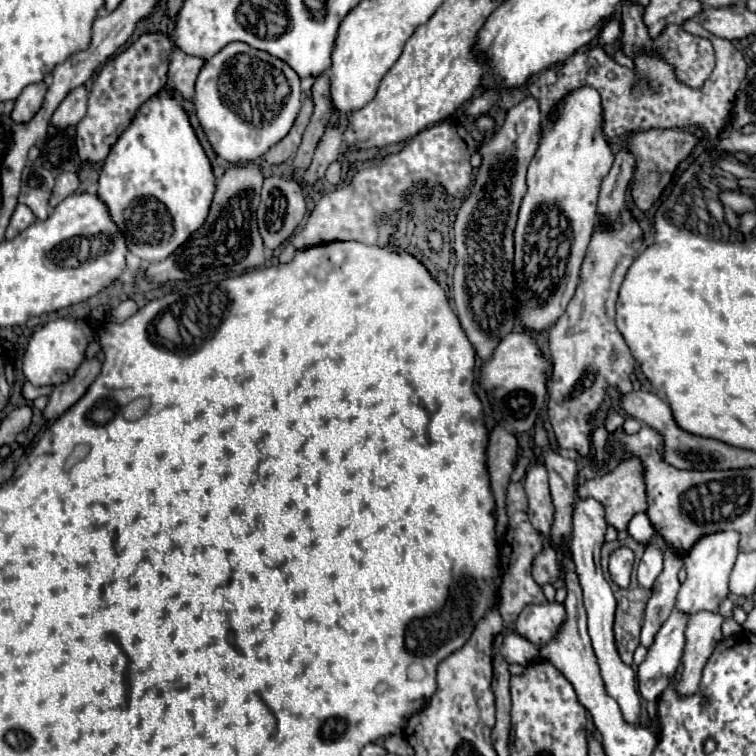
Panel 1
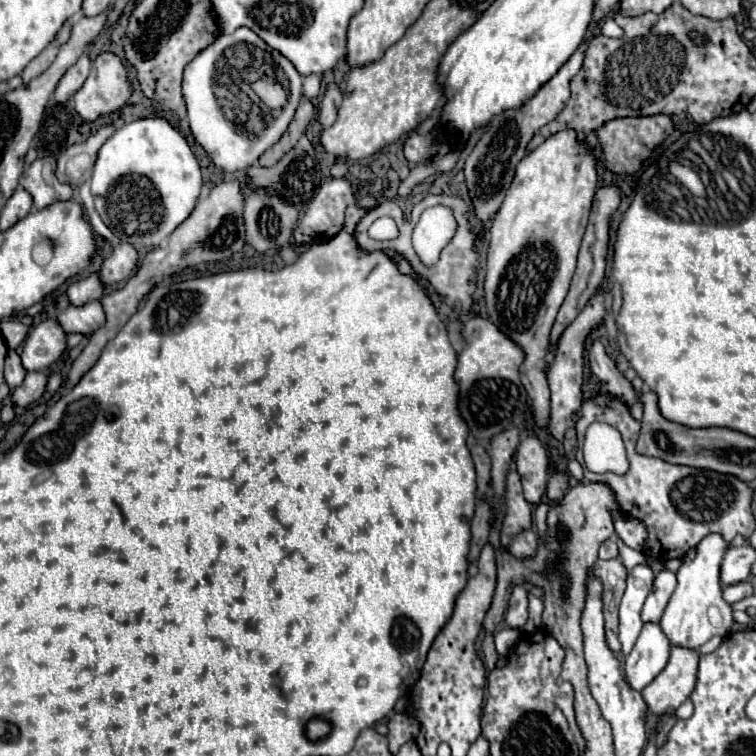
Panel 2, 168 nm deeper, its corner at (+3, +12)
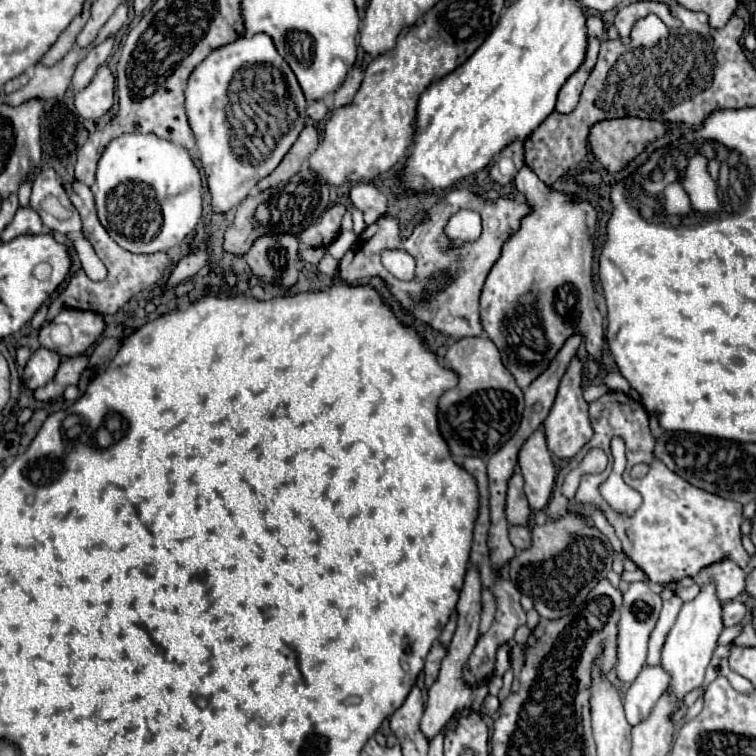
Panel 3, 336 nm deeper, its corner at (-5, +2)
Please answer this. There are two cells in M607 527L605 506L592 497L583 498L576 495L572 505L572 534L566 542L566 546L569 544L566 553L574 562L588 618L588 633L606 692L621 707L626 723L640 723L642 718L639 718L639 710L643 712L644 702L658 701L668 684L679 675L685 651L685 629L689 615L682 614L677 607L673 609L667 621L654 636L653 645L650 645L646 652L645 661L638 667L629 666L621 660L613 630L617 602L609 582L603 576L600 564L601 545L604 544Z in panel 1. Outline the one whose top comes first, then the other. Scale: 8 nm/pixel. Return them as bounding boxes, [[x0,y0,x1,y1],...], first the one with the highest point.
[[566,495,644,723],[636,608,689,702]]

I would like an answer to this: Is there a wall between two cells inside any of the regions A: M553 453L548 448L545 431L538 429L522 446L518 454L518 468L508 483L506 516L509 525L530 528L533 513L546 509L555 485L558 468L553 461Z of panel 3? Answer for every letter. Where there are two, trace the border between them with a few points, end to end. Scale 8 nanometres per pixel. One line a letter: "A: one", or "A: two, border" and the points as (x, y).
A: two, border (518, 468), (523, 478), (523, 492), (533, 512)

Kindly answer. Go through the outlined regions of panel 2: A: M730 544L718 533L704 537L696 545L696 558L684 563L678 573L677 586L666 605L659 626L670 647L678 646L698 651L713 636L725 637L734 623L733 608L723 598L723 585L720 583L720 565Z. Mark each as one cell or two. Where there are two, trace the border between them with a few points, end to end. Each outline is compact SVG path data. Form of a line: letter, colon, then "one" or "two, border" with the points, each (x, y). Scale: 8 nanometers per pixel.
A: one

